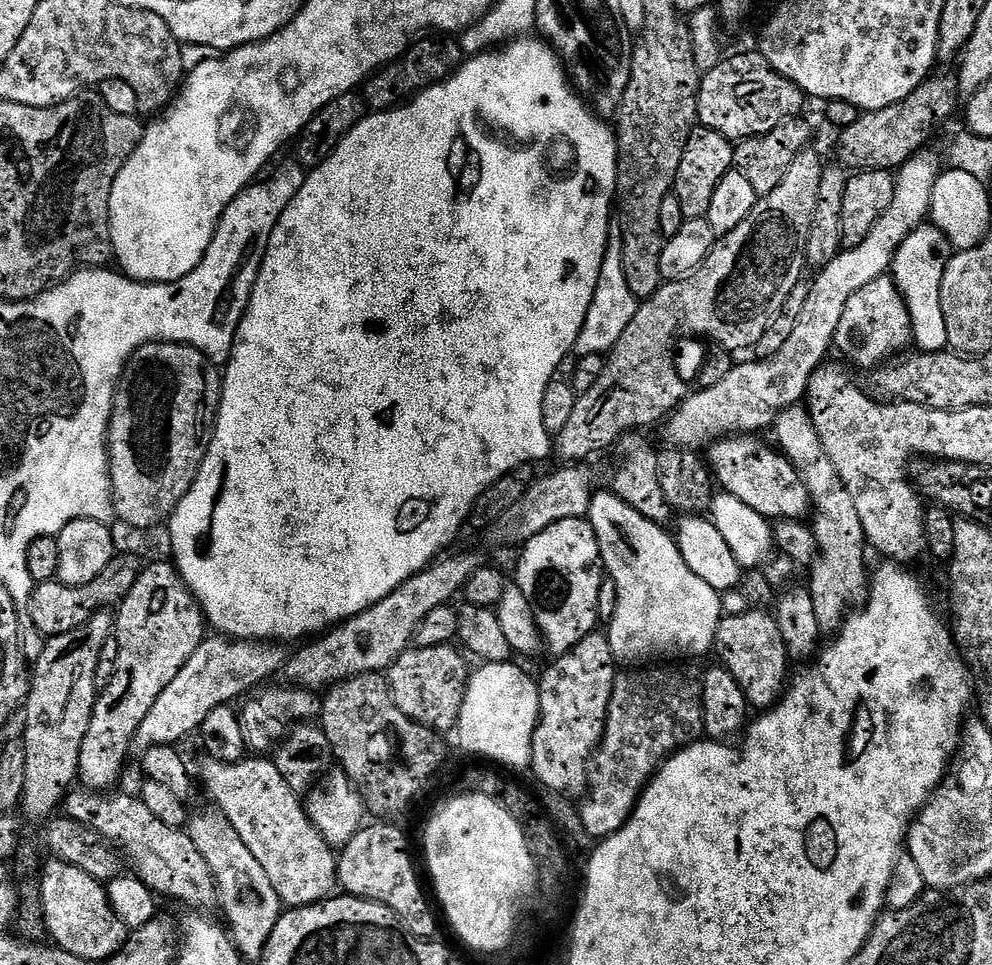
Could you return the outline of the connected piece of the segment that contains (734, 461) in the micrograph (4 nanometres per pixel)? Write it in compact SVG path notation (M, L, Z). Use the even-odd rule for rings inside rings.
M739 440L727 441L724 452L714 452L708 457L708 464L719 487L740 498L747 506L764 515L769 520L793 517L792 502L811 501L809 492L797 474L797 470L789 460L774 451L758 446L748 445ZM720 468L724 468L724 476L720 475Z

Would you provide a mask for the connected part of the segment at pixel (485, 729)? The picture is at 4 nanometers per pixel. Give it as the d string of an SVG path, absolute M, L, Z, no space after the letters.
M513 666L505 667L497 676L475 677L474 686L469 687L462 702L462 710L458 721L458 733L460 732L460 744L472 756L485 756L488 760L497 760L508 768L527 769L530 764L532 750L532 735L540 719L540 706L538 703L535 679L527 680L523 672Z

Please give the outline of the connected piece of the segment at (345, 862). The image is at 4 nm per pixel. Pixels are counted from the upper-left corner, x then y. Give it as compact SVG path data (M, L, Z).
M372 822L376 824L372 824L369 826L361 827L360 831L356 833L356 836L349 842L349 844L343 845L342 851L338 856L338 884L341 889L347 895L350 896L358 896L361 900L373 900L376 904L385 904L391 912L396 913L397 917L406 925L407 931L411 932L414 936L419 936L421 938L432 938L432 936L436 932L436 916L434 913L428 909L428 900L424 897L424 892L420 889L420 880L416 877L416 868L412 865L412 856L408 853L408 840L404 837L404 832L400 828L395 828L395 823L392 822Z

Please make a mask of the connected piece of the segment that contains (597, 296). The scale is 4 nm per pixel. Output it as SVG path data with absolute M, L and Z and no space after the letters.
M612 226L608 230L608 249L604 251L602 274L598 278L598 286L594 290L594 302L590 302L590 310L586 314L586 322L578 334L578 342L574 349L577 357L590 354L608 354L612 347L622 338L622 330L630 326L638 307L636 295L626 282L624 269L624 233L619 227Z

